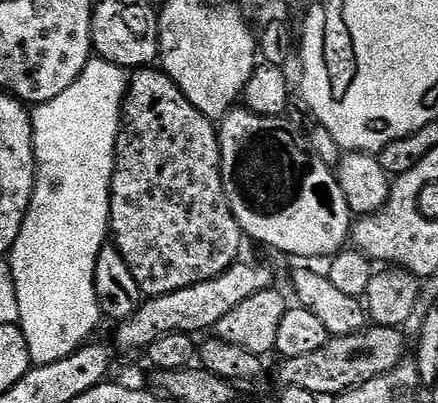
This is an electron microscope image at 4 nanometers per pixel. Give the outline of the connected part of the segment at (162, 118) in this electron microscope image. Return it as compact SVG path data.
M156 66L137 68L131 73L128 81L128 90L124 93L124 107L122 109L122 123L116 134L116 167L112 170L112 193L110 194L110 240L117 250L126 258L126 266L130 266L130 274L134 274L134 282L138 282L141 293L145 297L165 296L174 290L182 290L186 286L194 286L222 274L231 264L237 263L240 256L240 240L242 233L234 214L228 205L228 199L222 186L220 173L220 137L217 125L206 114L202 114L178 90L174 83L163 70Z

